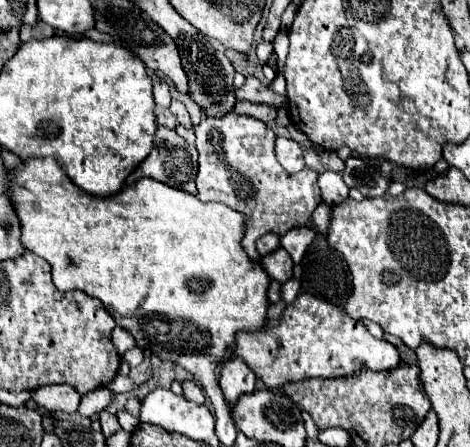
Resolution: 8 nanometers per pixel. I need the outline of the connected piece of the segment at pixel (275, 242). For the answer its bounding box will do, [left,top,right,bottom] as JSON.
[255,233,279,257]

